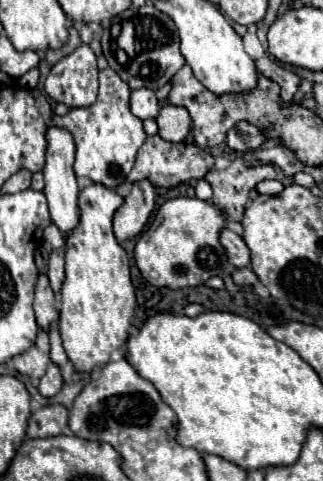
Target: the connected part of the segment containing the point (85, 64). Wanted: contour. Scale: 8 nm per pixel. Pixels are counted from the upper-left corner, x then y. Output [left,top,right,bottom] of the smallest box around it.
[44,44,98,108]

